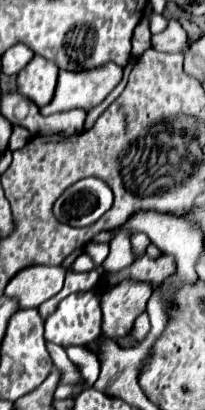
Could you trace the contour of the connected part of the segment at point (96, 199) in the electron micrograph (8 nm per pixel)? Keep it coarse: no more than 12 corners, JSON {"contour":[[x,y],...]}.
{"contour":[[98,178],[72,184],[54,204],[68,226],[90,226],[114,202]]}

